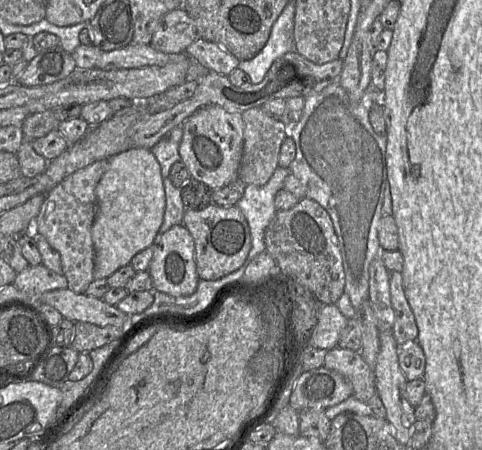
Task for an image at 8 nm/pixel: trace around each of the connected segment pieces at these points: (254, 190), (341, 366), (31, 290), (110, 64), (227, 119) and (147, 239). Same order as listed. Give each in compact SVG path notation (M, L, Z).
M278 167L265 185L245 185L243 196L237 206L245 217L251 234L252 247L247 263L266 250L265 230L277 213L275 195L283 189L284 179L289 174L289 168Z
M336 346L327 351L324 367L335 370L351 383L352 397L368 401L377 395L375 375L360 352Z
M43 264L29 266L17 273L13 284L28 295L41 295L47 291L68 287L64 274L55 273Z
M135 44L116 50L104 51L95 68L102 70L140 68L145 66L164 66L174 54L155 50L151 45Z
M208 106L198 110L181 127L183 134L179 155L193 179L215 190L239 178L244 145L241 113L230 112L220 106Z
M132 148L109 158L107 170L95 189L95 217L92 241L95 252L94 279L107 279L119 268L131 263L138 252L151 247L164 220L166 196L161 167L151 150Z

